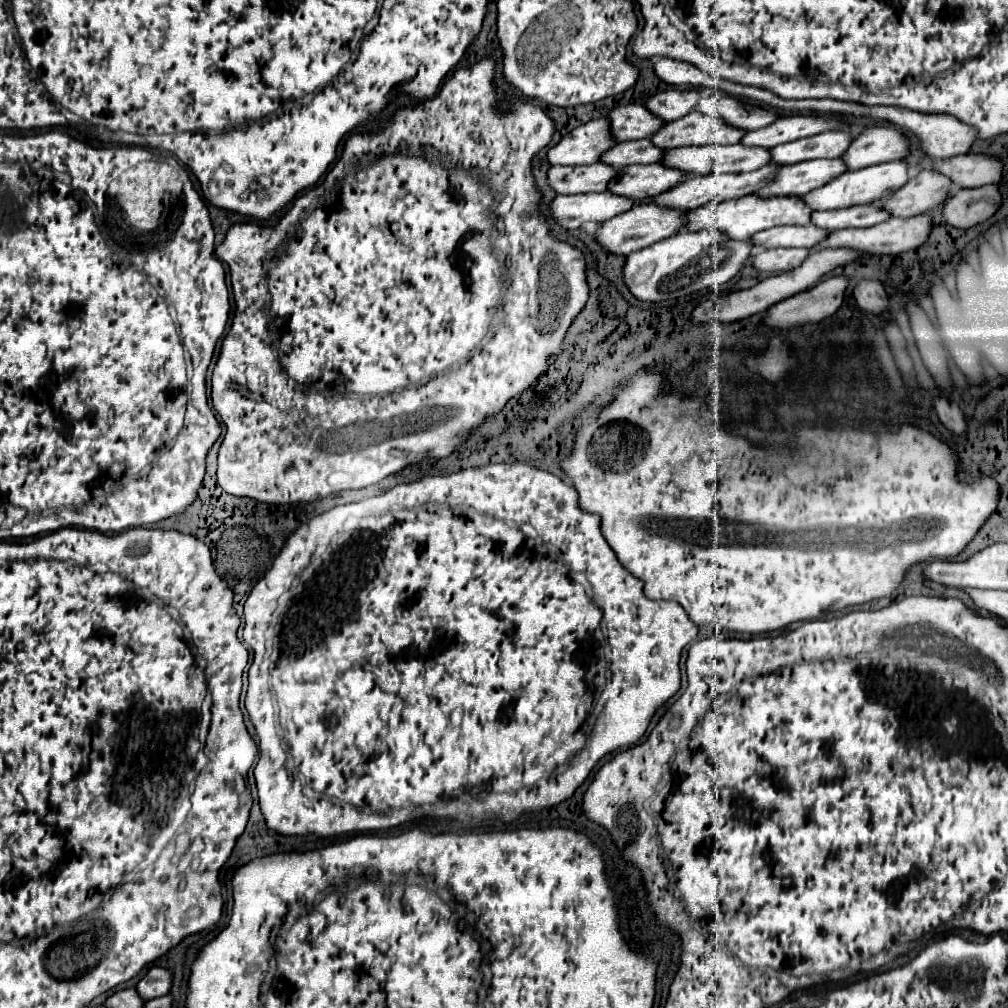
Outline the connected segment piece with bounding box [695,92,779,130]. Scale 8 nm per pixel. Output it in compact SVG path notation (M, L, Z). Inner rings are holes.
M721 92L709 96L709 98L703 98L697 108L697 112L703 112L703 114L719 114L725 118L727 124L735 126L735 128L743 128L743 130L759 130L767 124L773 124L779 114L773 112L773 110L765 110L765 108L745 108L745 102L733 98L733 96L727 96Z

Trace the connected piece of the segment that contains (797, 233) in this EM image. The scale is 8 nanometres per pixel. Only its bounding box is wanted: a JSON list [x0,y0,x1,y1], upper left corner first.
[751,226,829,248]

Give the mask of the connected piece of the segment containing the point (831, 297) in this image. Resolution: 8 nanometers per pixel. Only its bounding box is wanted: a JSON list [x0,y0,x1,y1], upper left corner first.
[765,276,847,328]

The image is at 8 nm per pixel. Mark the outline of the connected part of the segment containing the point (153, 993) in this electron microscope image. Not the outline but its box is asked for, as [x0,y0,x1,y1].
[137,966,173,998]

